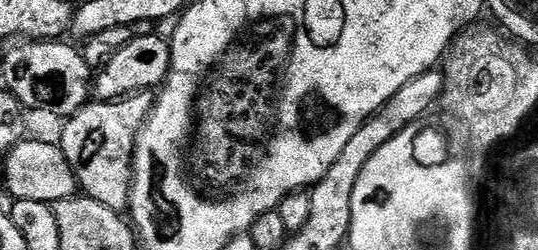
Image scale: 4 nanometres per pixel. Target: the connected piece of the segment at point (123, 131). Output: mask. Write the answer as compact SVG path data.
M152 92L133 93L121 101L93 101L64 122L59 144L71 163L80 192L118 211L129 208L129 187L133 180L133 152L141 126L153 112Z

